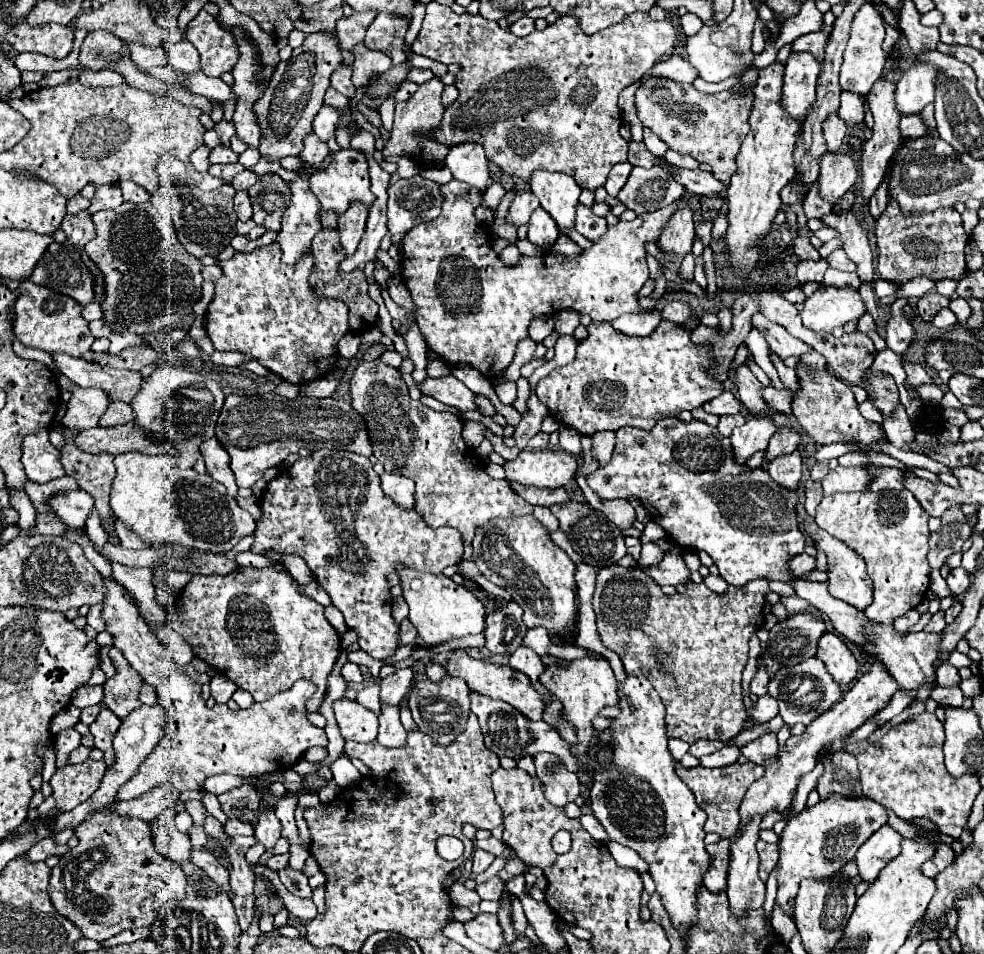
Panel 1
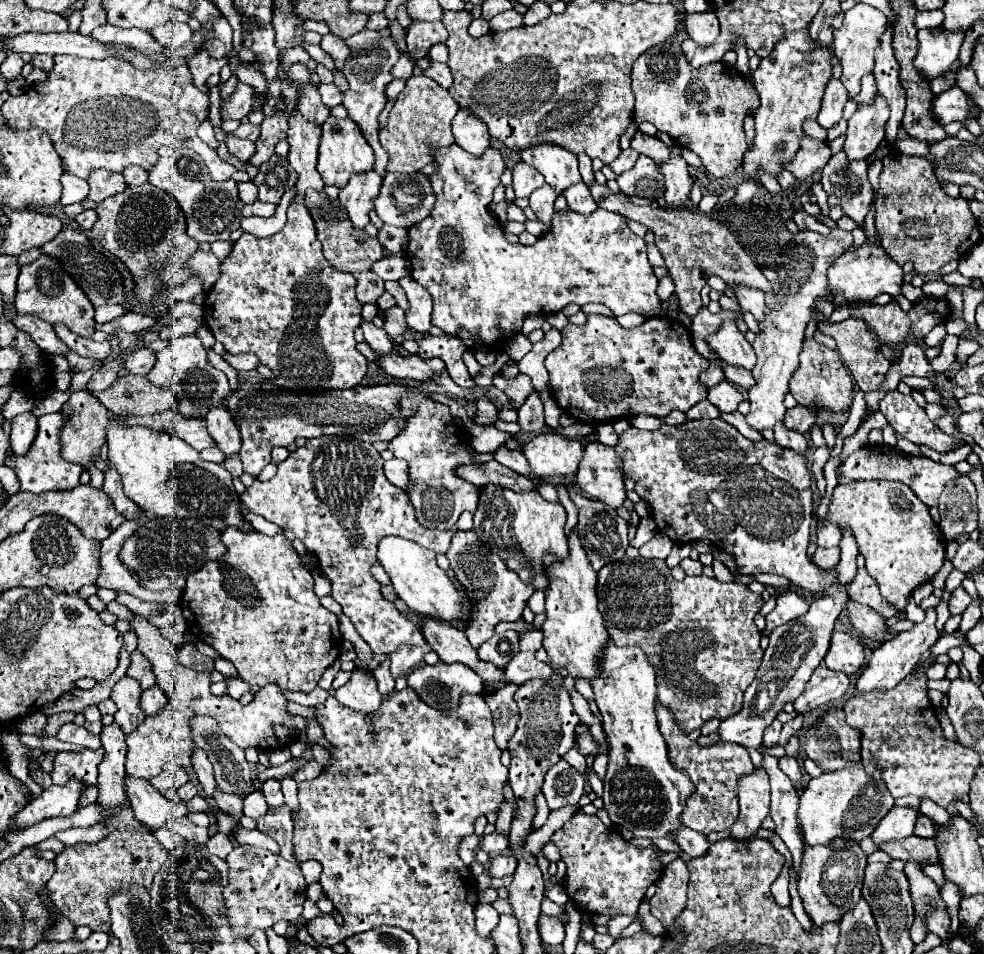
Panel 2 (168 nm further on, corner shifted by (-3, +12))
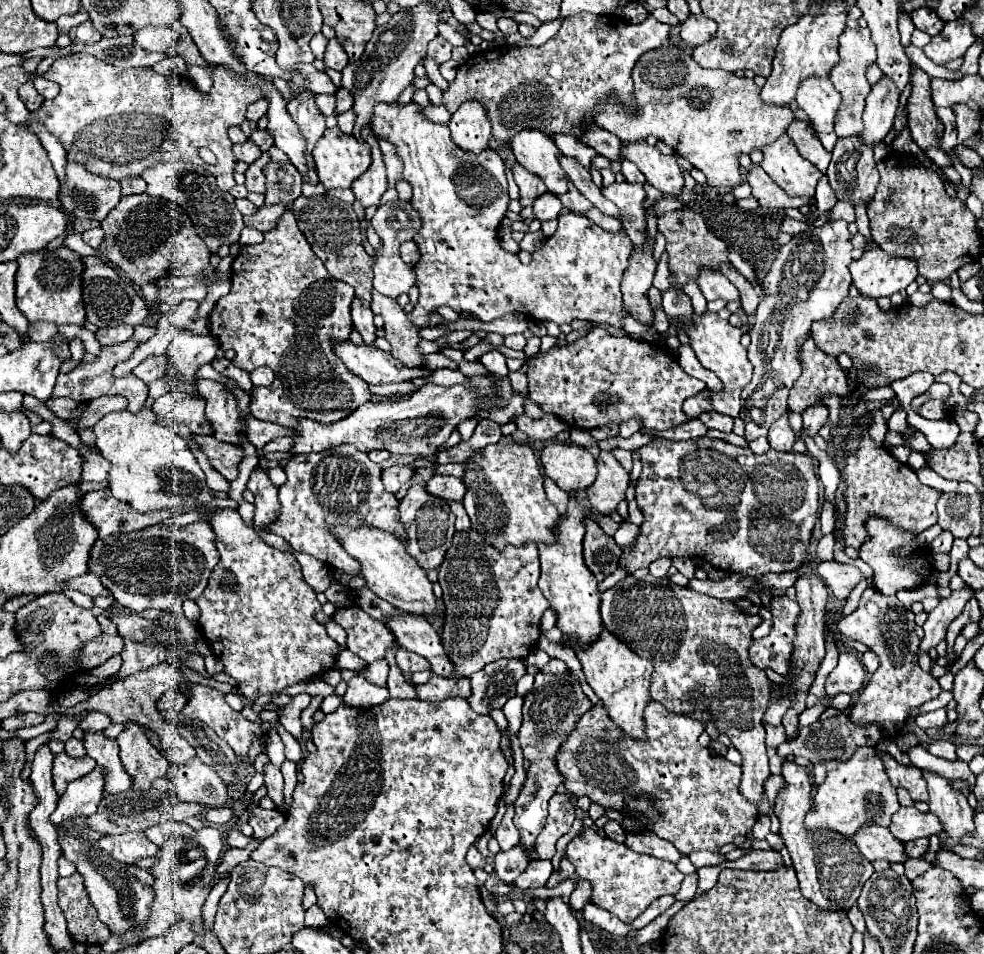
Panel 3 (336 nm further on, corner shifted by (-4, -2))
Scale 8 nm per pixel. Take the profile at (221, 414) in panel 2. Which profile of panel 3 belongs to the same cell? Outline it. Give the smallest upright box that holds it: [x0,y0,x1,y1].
[198,380,242,446]

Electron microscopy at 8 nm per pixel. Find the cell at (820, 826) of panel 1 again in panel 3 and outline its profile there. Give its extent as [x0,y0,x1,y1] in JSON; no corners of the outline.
[804,750,900,838]

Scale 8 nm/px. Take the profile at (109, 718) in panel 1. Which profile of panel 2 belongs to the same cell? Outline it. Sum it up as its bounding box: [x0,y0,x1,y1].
[47,724,169,932]

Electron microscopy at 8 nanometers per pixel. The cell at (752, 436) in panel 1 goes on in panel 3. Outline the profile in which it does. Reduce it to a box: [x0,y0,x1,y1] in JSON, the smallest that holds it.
[740,220,852,442]

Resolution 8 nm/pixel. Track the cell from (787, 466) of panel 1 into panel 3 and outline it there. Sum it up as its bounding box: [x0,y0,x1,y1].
[768,414,796,452]

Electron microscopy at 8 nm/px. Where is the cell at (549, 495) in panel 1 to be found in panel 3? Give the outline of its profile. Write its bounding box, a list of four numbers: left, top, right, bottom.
[428,476,466,502]

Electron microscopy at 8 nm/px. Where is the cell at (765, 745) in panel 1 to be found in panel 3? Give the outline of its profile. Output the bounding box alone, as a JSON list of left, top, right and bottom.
[766,726,786,748]

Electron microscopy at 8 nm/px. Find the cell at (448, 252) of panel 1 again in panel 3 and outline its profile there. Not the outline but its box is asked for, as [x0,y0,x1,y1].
[374,102,634,328]

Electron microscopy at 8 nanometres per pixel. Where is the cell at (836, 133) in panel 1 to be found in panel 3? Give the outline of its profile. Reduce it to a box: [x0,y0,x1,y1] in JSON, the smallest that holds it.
[796,78,842,152]

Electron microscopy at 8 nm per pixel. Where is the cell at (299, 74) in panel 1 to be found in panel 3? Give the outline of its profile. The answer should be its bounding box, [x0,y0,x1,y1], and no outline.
[246,152,272,194]

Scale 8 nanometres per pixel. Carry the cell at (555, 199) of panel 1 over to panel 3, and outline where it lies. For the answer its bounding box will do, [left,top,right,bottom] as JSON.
[510,130,570,196]

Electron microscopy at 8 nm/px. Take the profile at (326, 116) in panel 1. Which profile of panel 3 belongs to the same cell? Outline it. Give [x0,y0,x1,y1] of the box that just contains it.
[336,88,352,114]

